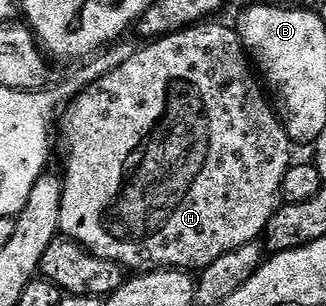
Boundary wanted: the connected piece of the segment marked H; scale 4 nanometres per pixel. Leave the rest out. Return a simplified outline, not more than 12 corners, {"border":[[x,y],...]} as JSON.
{"border":[[239,30],[63,108],[60,235],[132,273],[263,236],[294,162]]}

